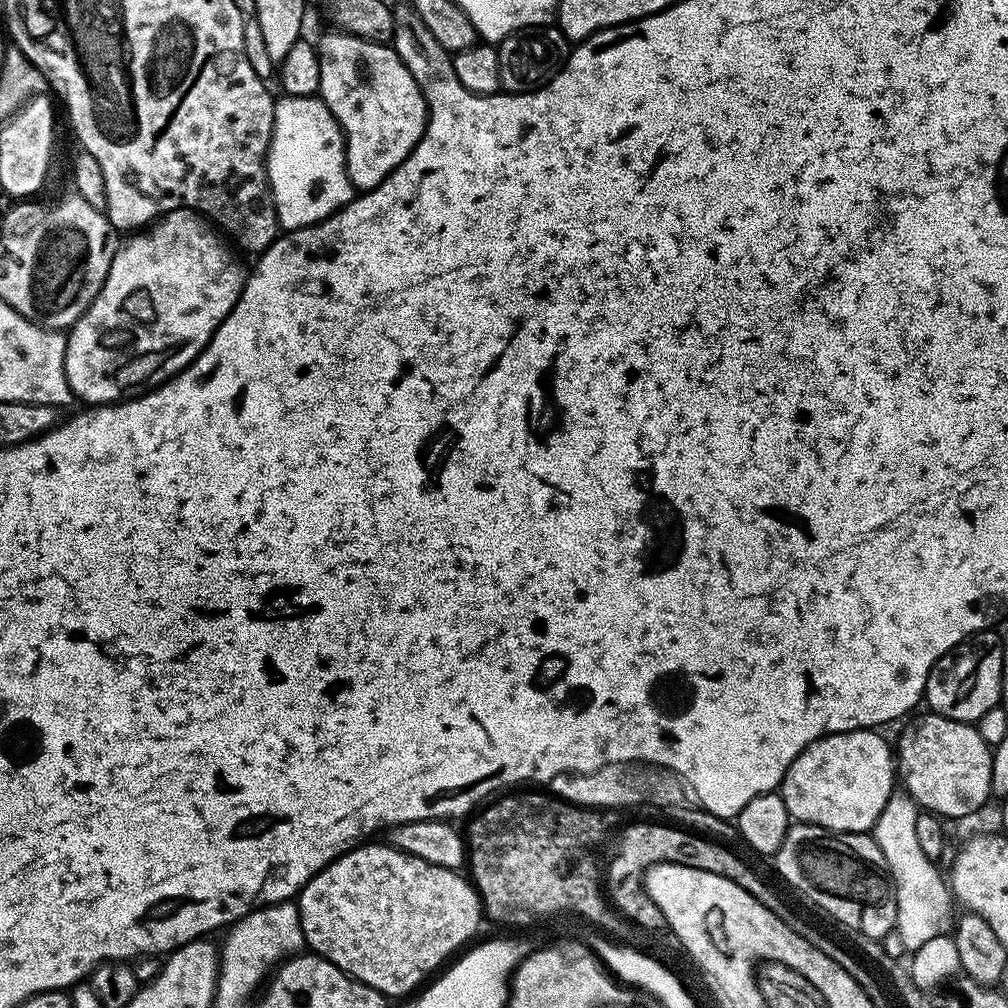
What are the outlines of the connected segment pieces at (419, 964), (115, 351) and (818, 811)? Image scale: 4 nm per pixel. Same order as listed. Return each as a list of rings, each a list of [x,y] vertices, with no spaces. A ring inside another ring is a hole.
[[[365,842],[358,848],[352,849],[344,856],[339,856],[333,864],[327,864],[320,873],[310,881],[302,891],[298,893],[298,907],[300,909],[300,917],[302,918],[302,930],[304,931],[305,945],[315,955],[324,957],[334,966],[342,969],[347,976],[353,976],[356,980],[360,980],[366,986],[370,986],[374,990],[383,992],[385,997],[404,996],[407,992],[412,992],[451,952],[459,953],[464,943],[471,938],[476,932],[476,927],[480,924],[480,916],[482,917],[482,905],[480,896],[476,893],[475,887],[467,879],[464,880],[459,875],[459,871],[443,868],[442,866],[434,866],[430,862],[426,862],[417,856],[406,854],[402,850],[393,848],[391,843],[371,844]]]
[[[176,208],[173,212],[163,213],[151,226],[129,236],[132,237],[125,244],[123,241],[117,247],[114,258],[110,262],[110,270],[106,274],[106,282],[102,286],[102,290],[96,295],[91,306],[82,314],[82,318],[78,318],[78,322],[73,324],[67,333],[68,349],[64,359],[64,369],[66,370],[68,385],[73,397],[77,401],[85,400],[85,405],[88,406],[115,404],[121,400],[143,396],[144,393],[165,384],[172,376],[177,376],[210,343],[216,332],[216,327],[228,317],[228,313],[231,312],[232,307],[236,304],[236,299],[240,296],[240,291],[244,289],[246,268],[244,272],[243,266],[236,261],[235,254],[237,255],[237,253],[230,247],[229,241],[209,221],[193,209]]]
[[[857,730],[854,732],[830,732],[819,736],[810,746],[794,758],[786,770],[778,794],[786,802],[786,810],[793,821],[813,824],[825,828],[827,832],[862,832],[875,828],[882,806],[892,796],[898,780],[898,765],[894,759],[894,748],[880,737],[876,730]]]

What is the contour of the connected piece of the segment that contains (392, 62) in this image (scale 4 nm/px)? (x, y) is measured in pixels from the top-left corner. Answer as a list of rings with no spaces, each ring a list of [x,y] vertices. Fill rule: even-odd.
[[[328,30],[318,40],[320,58],[319,99],[328,107],[328,115],[335,118],[344,133],[344,161],[348,171],[348,181],[353,189],[377,188],[414,150],[414,146],[424,137],[424,127],[428,125],[428,104],[424,101],[424,91],[418,86],[414,74],[406,70],[402,58],[388,44],[376,44],[363,40],[348,32]]]

